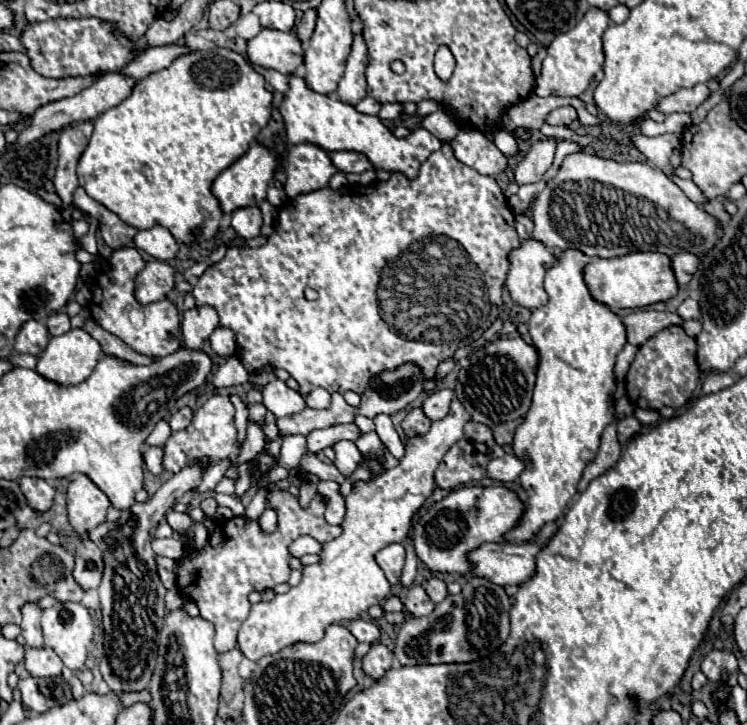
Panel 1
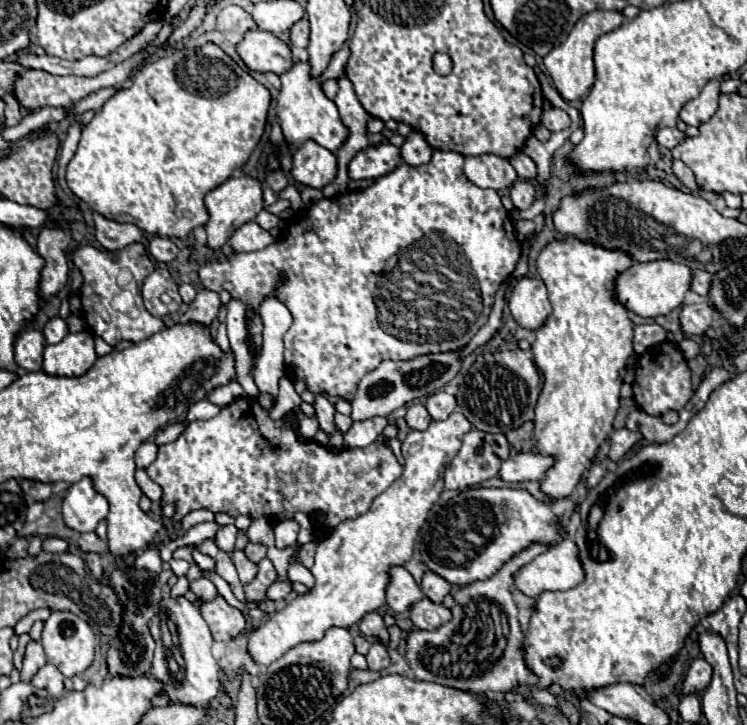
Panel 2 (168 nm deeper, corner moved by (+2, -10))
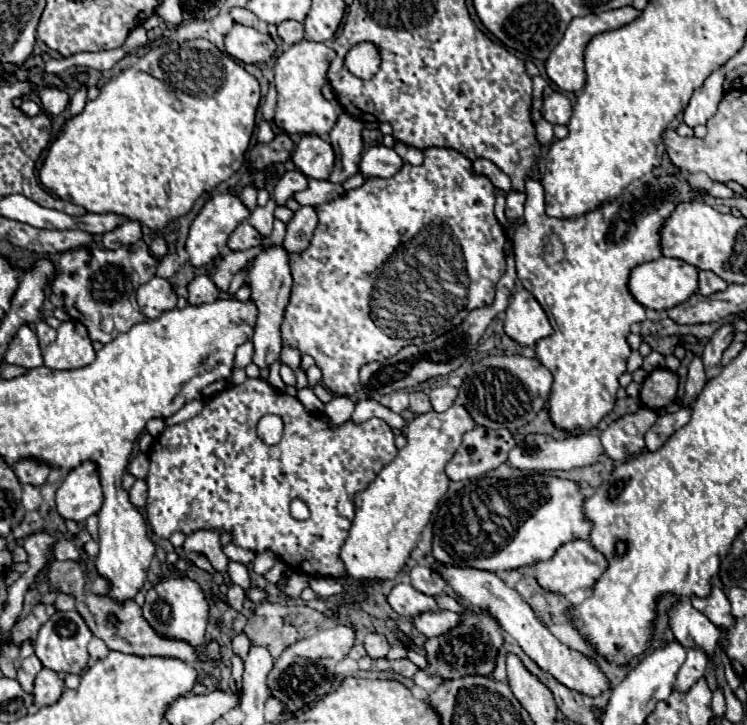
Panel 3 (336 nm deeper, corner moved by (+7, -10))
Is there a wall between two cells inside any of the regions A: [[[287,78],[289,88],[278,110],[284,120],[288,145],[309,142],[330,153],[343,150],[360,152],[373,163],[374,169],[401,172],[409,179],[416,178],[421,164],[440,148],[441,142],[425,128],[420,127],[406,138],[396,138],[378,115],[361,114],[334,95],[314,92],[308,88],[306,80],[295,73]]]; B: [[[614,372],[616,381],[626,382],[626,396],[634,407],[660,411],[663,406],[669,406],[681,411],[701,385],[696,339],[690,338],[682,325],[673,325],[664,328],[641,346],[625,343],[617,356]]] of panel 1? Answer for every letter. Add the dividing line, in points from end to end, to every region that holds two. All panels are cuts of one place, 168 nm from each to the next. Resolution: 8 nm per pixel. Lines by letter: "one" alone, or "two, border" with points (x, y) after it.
A: one
B: two, border (638, 346), (626, 371), (625, 381)

